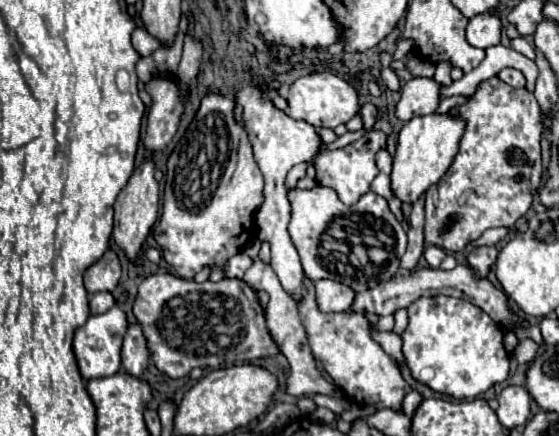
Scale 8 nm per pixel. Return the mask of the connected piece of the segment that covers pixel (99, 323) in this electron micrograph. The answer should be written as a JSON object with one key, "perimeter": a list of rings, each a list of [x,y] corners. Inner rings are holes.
{"perimeter":[[[113,306],[105,314],[93,314],[81,328],[75,330],[73,352],[85,380],[113,376],[121,368],[121,344],[127,332],[127,316],[119,306]]]}

